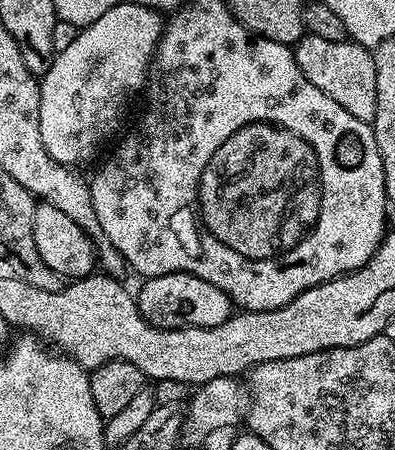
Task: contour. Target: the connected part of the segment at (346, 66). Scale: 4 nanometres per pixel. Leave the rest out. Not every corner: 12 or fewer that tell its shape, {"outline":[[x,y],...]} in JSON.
{"outline":[[305,34],[294,45],[310,85],[346,113],[378,113],[374,54]]}

